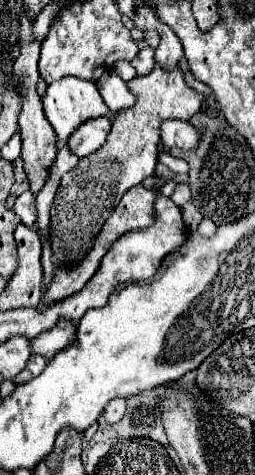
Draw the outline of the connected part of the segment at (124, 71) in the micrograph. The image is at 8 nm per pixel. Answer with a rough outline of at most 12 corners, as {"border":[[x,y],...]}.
{"border":[[119,61],[115,71],[121,79],[131,79],[137,75],[129,61]]}

